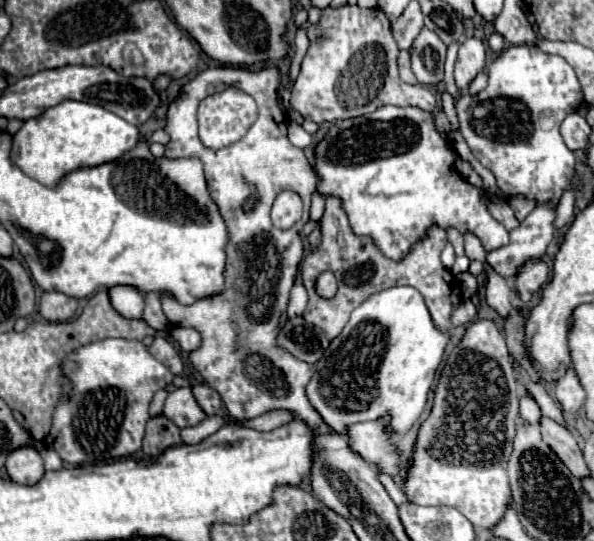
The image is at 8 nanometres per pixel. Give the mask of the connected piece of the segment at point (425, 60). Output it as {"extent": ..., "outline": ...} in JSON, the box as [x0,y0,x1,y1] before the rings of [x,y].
{"extent":[409,28,447,83],"outline":[[[427,28],[415,37],[409,53],[411,53],[411,69],[419,83],[441,81],[443,79],[443,63],[445,63],[447,45]]]}

